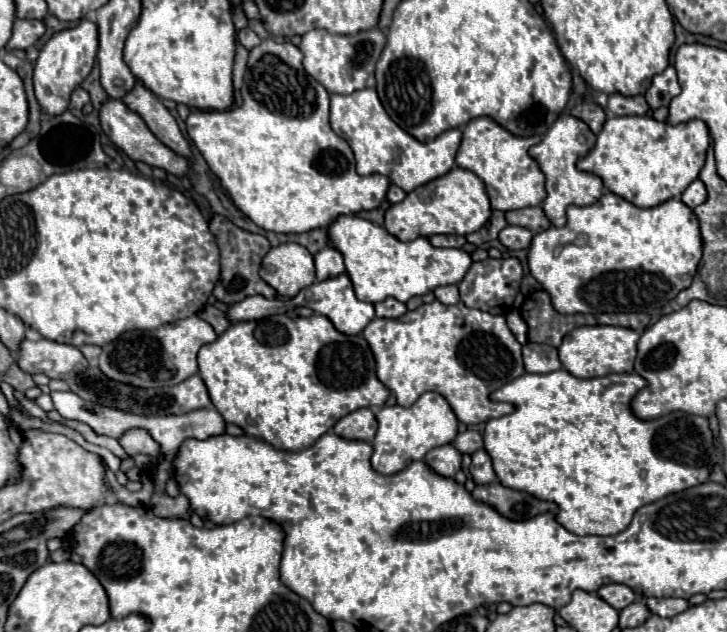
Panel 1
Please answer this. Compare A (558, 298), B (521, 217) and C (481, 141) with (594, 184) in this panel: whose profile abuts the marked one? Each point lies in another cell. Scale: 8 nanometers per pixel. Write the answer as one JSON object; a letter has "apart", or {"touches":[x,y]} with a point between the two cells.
{"A":{"touches":[576,205]},"B":{"touches":[547,215]},"C":{"touches":[539,169]}}

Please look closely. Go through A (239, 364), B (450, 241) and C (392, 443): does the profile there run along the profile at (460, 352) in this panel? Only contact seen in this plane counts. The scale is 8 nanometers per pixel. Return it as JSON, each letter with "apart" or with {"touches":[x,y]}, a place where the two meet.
{"A":{"touches":[375,363]},"B":"apart","C":{"touches":[437,393]}}

